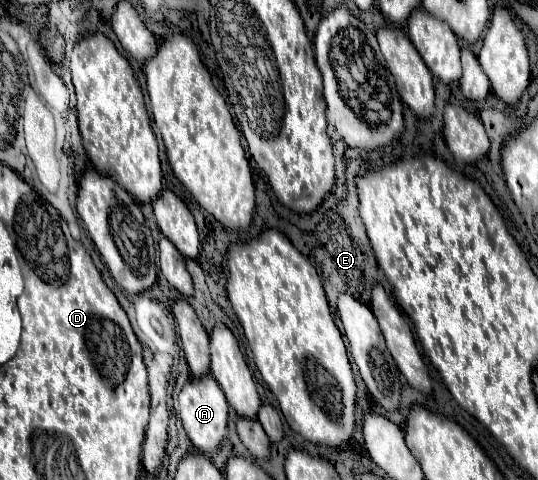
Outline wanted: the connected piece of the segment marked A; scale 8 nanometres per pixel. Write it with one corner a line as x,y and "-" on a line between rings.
205,375
201,379
189,379
187,385
181,389
177,403
183,429
187,431
193,447
199,453
217,451
227,437
227,417
229,417
229,405
225,403
225,395
221,395
221,387
217,387
217,381
211,375

